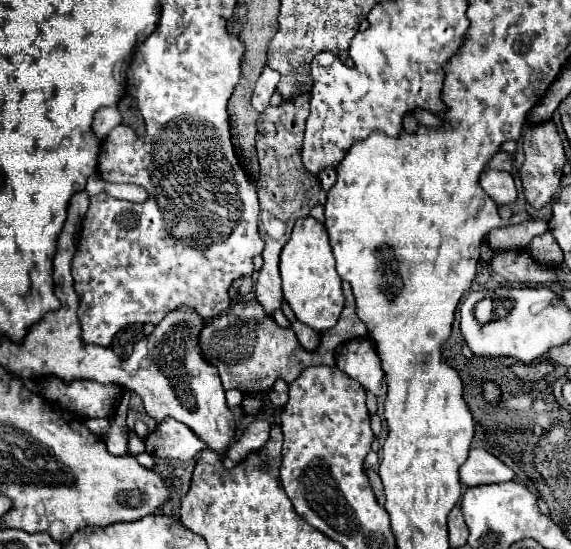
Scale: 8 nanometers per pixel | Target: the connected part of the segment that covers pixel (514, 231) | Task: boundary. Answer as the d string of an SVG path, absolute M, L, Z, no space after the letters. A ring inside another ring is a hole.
M544 220L522 222L522 224L490 230L488 232L488 242L490 242L492 250L504 250L504 248L514 248L514 246L528 246L532 238L536 238L538 234L544 234L546 230L548 230L548 224Z

